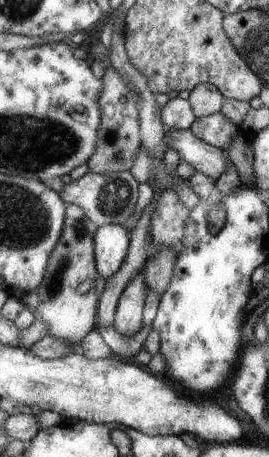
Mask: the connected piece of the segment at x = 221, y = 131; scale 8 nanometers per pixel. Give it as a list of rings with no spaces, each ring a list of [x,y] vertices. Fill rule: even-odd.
[[[220,113],[197,118],[190,129],[206,144],[221,150],[228,149],[233,135],[239,132],[245,133],[240,127],[229,123],[229,120]]]

